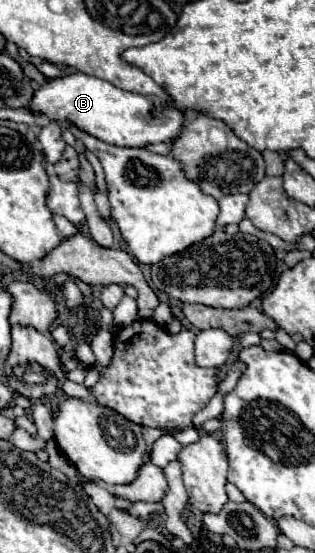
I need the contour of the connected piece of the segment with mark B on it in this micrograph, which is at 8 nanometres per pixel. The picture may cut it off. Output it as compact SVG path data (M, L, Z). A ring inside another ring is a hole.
M78 71L64 77L48 79L42 87L34 91L28 109L32 113L46 115L50 121L70 123L88 135L118 147L144 147L148 143L168 143L184 127L184 117L178 109L158 105L150 97L118 89L104 79L90 77ZM152 109L158 109L160 113L152 115Z

